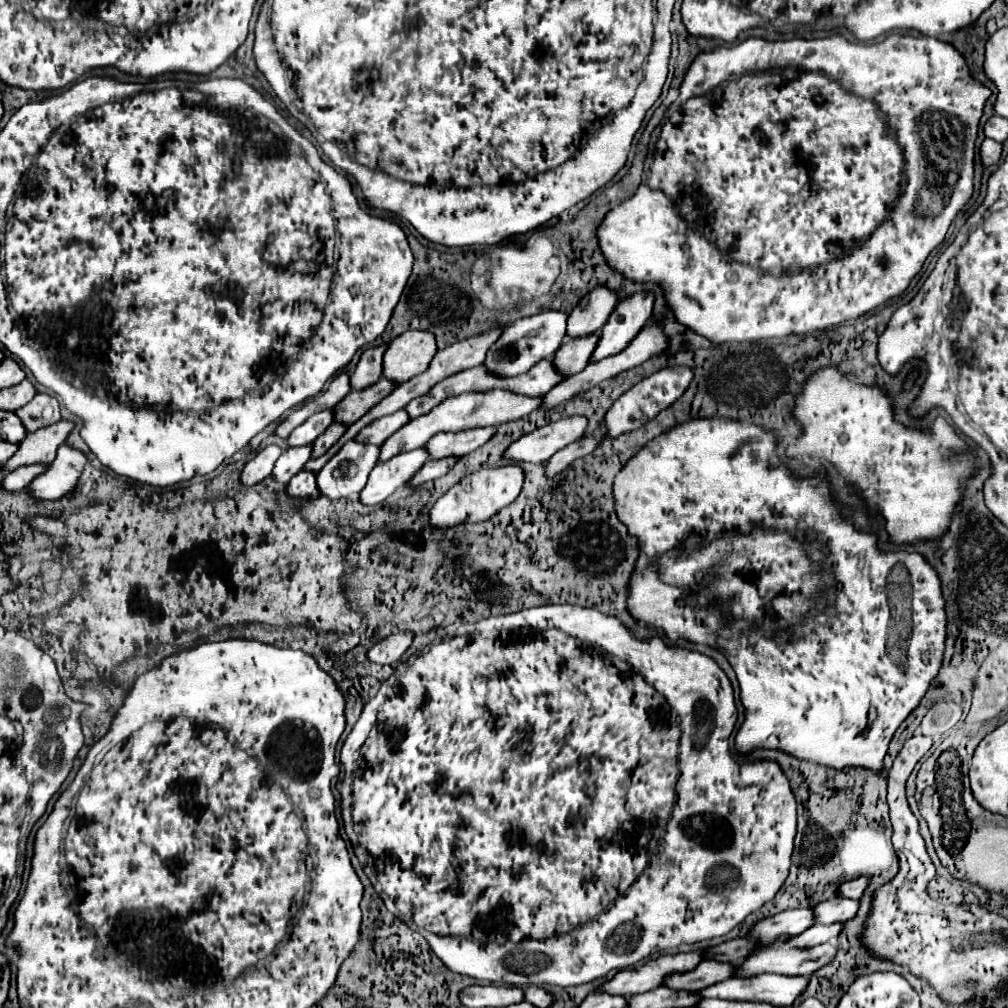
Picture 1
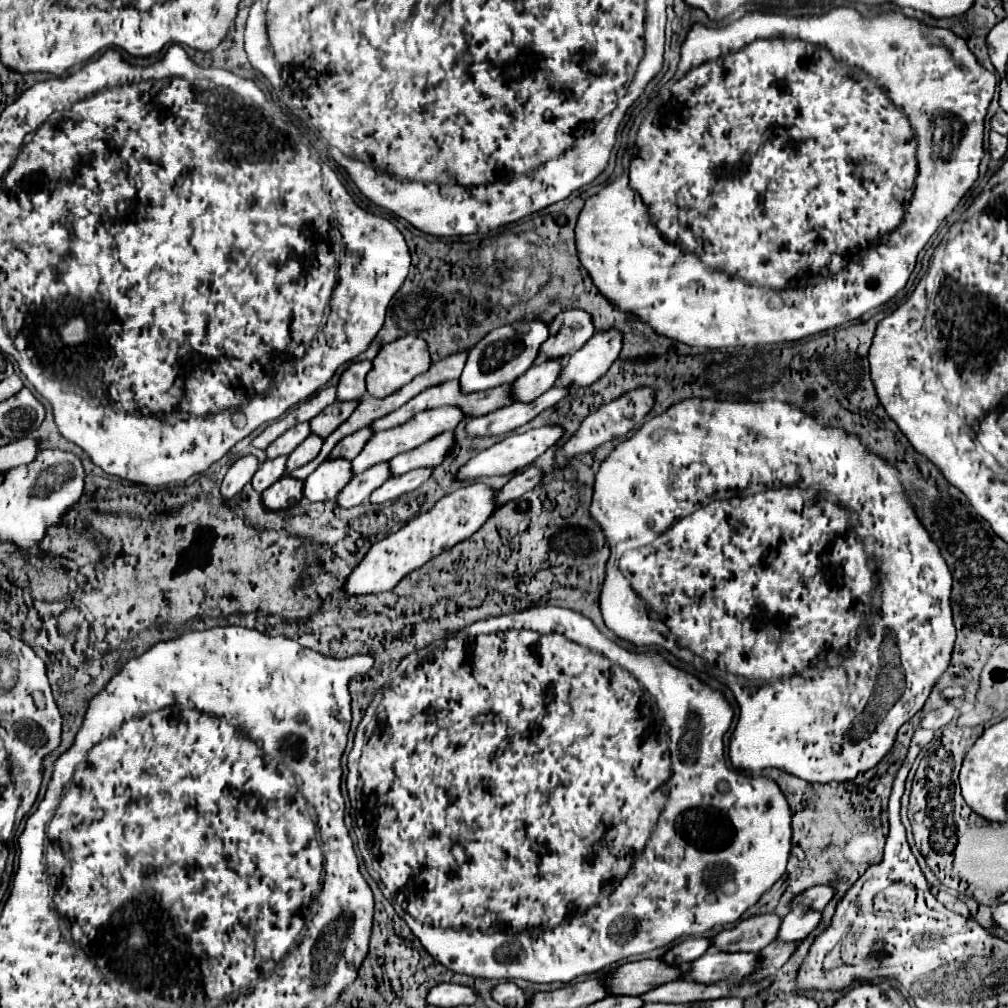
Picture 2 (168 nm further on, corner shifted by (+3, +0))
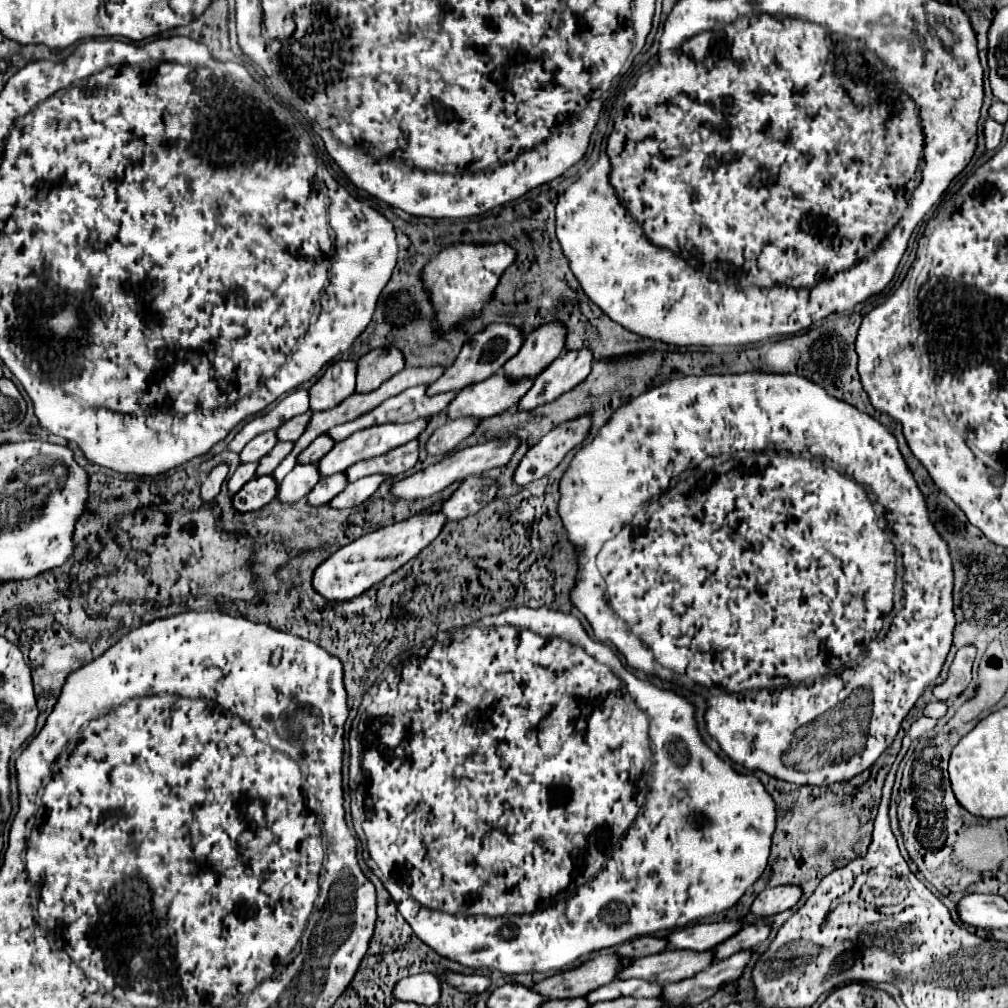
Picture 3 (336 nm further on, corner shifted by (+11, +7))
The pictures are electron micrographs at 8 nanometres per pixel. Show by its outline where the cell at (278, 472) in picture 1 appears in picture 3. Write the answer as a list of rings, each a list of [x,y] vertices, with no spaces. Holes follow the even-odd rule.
[[[244,463],[236,469],[236,473],[228,479],[228,491],[230,493],[238,493],[250,479],[256,477],[256,469],[258,469],[258,463]]]

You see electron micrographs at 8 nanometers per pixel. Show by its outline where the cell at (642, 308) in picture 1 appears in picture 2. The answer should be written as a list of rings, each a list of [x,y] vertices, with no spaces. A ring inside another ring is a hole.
[[[600,332],[594,334],[584,348],[574,352],[568,360],[568,364],[560,372],[560,386],[566,388],[584,388],[594,384],[600,376],[606,374],[606,370],[612,366],[612,362],[618,358],[622,350],[620,332]]]

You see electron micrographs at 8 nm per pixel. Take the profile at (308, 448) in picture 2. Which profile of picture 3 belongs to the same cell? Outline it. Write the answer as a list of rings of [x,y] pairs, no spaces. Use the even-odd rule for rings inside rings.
[[[280,441],[280,445],[276,445],[276,449],[272,449],[272,453],[268,453],[268,457],[262,457],[260,459],[260,465],[258,465],[256,475],[272,475],[272,471],[292,451],[292,447],[294,447],[292,441]]]

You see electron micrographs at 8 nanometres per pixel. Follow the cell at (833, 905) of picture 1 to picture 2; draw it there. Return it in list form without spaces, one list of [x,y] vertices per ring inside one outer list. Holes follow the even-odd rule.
[[[792,910],[788,916],[782,918],[780,932],[778,932],[776,940],[784,940],[784,942],[802,940],[806,934],[810,934],[818,926],[818,922],[820,922],[820,912]]]

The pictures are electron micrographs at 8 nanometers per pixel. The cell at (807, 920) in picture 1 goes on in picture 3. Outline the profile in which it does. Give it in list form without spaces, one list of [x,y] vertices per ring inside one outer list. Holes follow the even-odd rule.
[[[718,921],[718,923],[696,923],[684,929],[676,929],[668,935],[668,947],[708,951],[734,937],[744,927],[742,921]]]

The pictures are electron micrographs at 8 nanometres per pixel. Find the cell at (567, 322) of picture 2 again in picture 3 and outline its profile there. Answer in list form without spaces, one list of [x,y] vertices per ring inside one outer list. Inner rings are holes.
[[[550,321],[536,327],[524,341],[520,353],[504,365],[506,375],[510,379],[522,377],[536,377],[544,371],[562,351],[566,345],[568,329],[562,321]]]

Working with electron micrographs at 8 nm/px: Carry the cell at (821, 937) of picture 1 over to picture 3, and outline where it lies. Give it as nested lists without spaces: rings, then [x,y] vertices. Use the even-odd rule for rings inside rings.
[[[750,949],[738,951],[732,957],[714,963],[712,967],[708,967],[706,971],[700,971],[694,977],[688,977],[680,983],[666,985],[664,997],[672,997],[672,1001],[676,1001],[676,1005],[692,1005],[694,1007],[694,1005],[710,999],[716,991],[720,991],[730,981],[740,979],[750,957],[752,957]]]

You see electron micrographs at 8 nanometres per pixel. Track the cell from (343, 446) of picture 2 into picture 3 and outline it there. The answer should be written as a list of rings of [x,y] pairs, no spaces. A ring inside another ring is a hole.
[[[320,435],[316,441],[312,441],[312,445],[308,449],[304,449],[304,453],[300,453],[300,461],[298,463],[318,463],[326,453],[328,449],[334,447],[334,439],[328,435]]]

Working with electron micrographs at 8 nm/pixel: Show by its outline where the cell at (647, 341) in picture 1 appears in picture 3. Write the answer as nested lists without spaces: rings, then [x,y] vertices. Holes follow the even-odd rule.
[[[462,417],[446,421],[440,429],[434,431],[434,435],[428,439],[428,453],[430,455],[446,455],[450,453],[460,441],[470,437],[480,425],[478,417]]]

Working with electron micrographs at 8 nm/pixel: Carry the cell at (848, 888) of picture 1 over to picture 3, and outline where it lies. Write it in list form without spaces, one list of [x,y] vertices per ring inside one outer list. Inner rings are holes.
[[[780,885],[774,889],[766,889],[752,903],[752,913],[762,917],[778,915],[786,909],[792,909],[800,901],[800,897],[802,889],[798,885]]]

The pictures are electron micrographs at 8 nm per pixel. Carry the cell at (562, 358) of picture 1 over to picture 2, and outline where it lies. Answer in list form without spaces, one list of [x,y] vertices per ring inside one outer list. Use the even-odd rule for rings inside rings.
[[[544,360],[542,364],[534,364],[532,368],[528,368],[528,372],[524,372],[524,376],[518,376],[512,382],[512,388],[510,388],[512,400],[524,402],[524,404],[536,400],[556,384],[560,370],[562,366],[558,360]]]

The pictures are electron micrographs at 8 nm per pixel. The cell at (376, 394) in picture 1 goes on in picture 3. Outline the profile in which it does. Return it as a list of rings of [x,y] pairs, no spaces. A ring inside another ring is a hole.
[[[312,411],[300,415],[300,417],[294,417],[292,421],[286,421],[276,431],[276,433],[280,433],[280,441],[298,441],[302,437],[302,433],[306,431],[310,419],[312,419]]]

